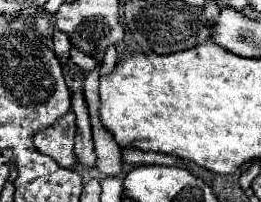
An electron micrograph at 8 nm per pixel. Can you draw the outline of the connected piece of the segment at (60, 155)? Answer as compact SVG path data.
M68 110L60 122L44 128L34 136L34 146L50 156L58 166L62 168L74 168L76 166L76 156L74 156L74 136L76 136L76 126L74 126L74 112Z

